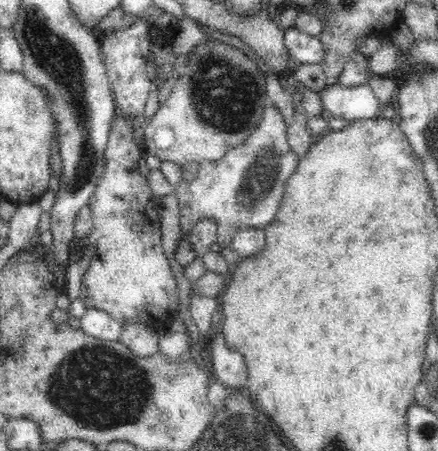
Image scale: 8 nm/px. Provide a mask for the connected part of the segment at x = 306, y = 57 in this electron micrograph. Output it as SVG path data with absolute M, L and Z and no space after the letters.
M292 27L283 31L283 40L292 61L296 64L321 64L326 56L326 46L319 36L308 35Z

